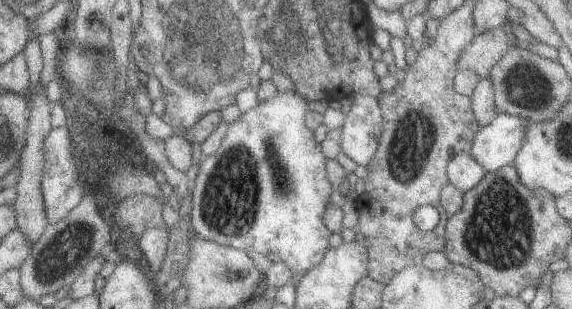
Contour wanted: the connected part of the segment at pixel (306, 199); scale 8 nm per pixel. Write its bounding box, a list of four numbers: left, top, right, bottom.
[188,90,334,273]

